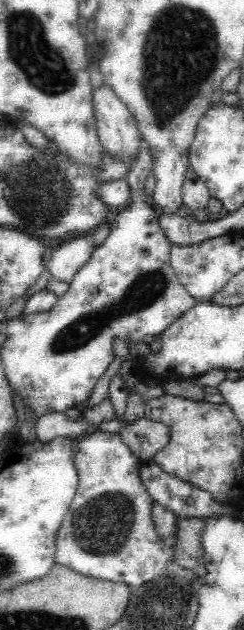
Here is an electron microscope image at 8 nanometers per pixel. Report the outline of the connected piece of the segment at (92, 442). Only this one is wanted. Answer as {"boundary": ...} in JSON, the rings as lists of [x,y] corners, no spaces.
{"boundary":[[[111,431],[85,435],[76,441],[74,464],[78,488],[55,539],[56,563],[90,578],[112,583],[122,582],[131,589],[165,575],[174,559],[174,551],[171,544],[161,540],[155,530],[152,520],[152,503],[155,501],[140,478],[142,462],[132,454],[121,436]]]}

